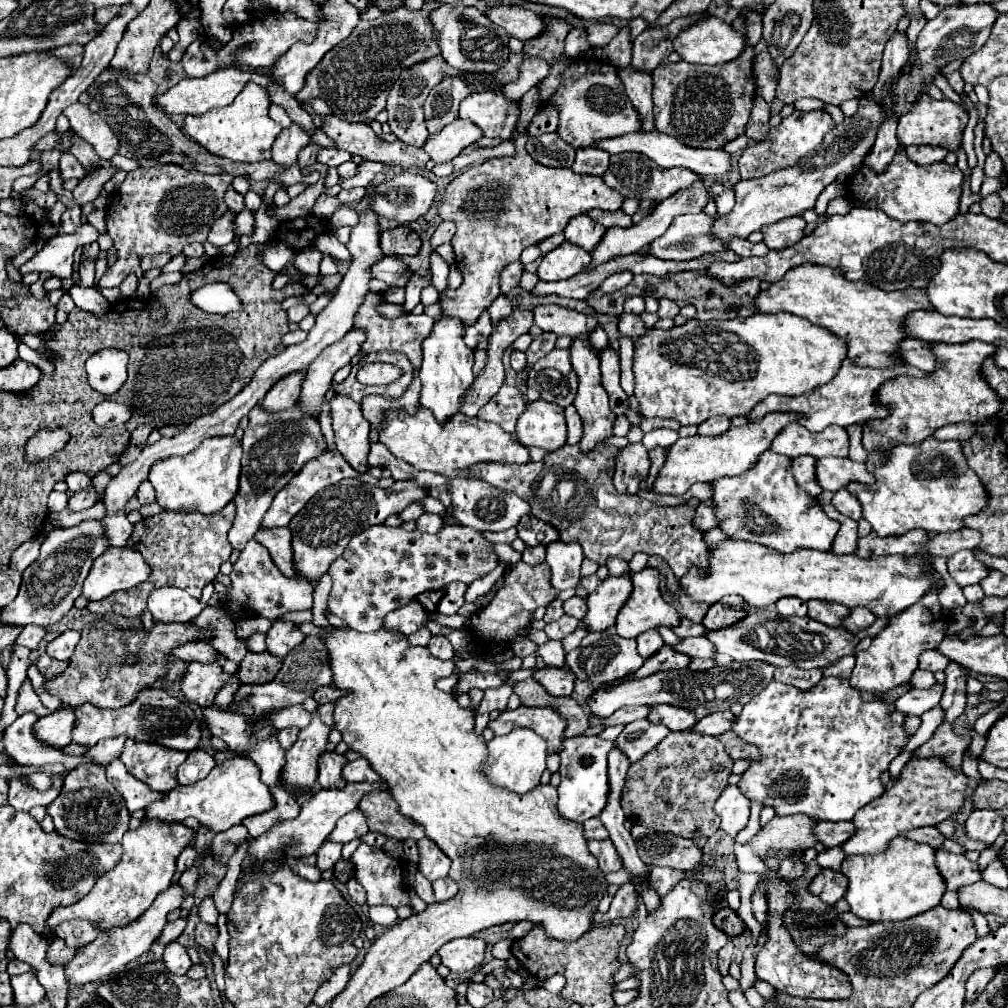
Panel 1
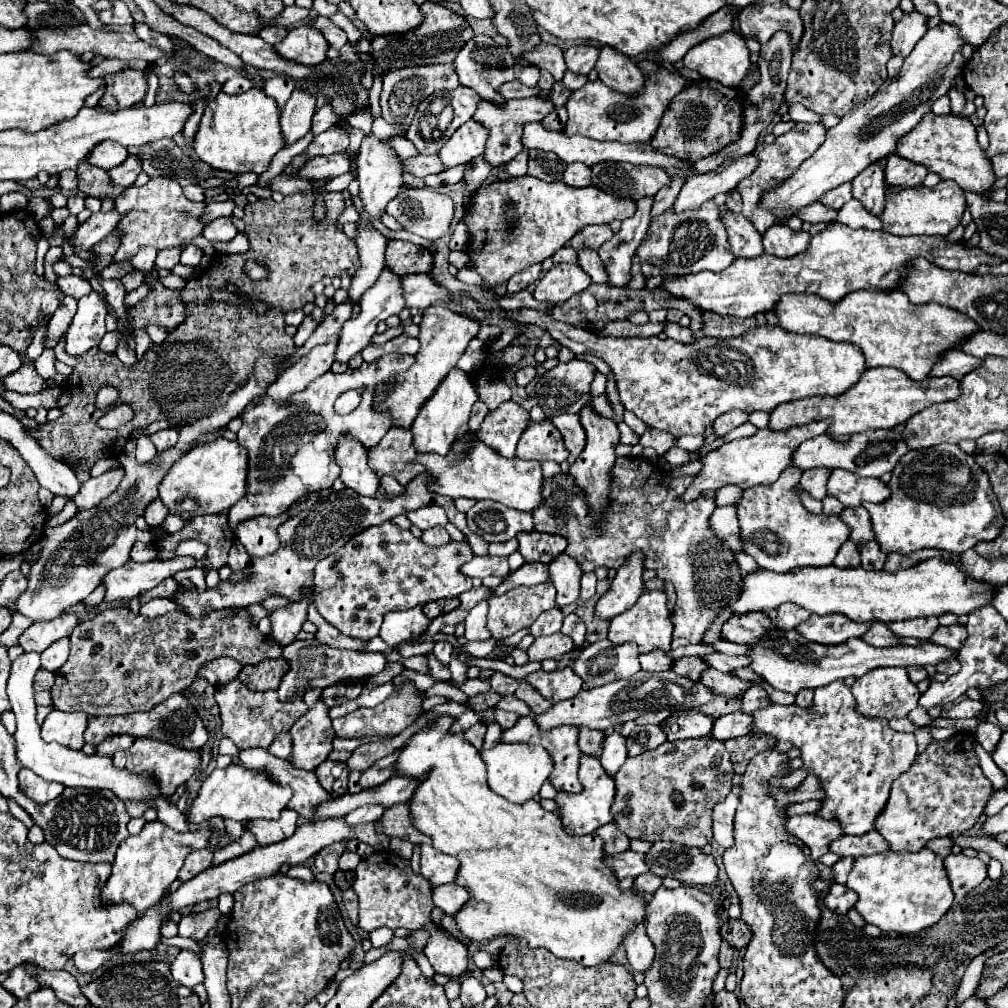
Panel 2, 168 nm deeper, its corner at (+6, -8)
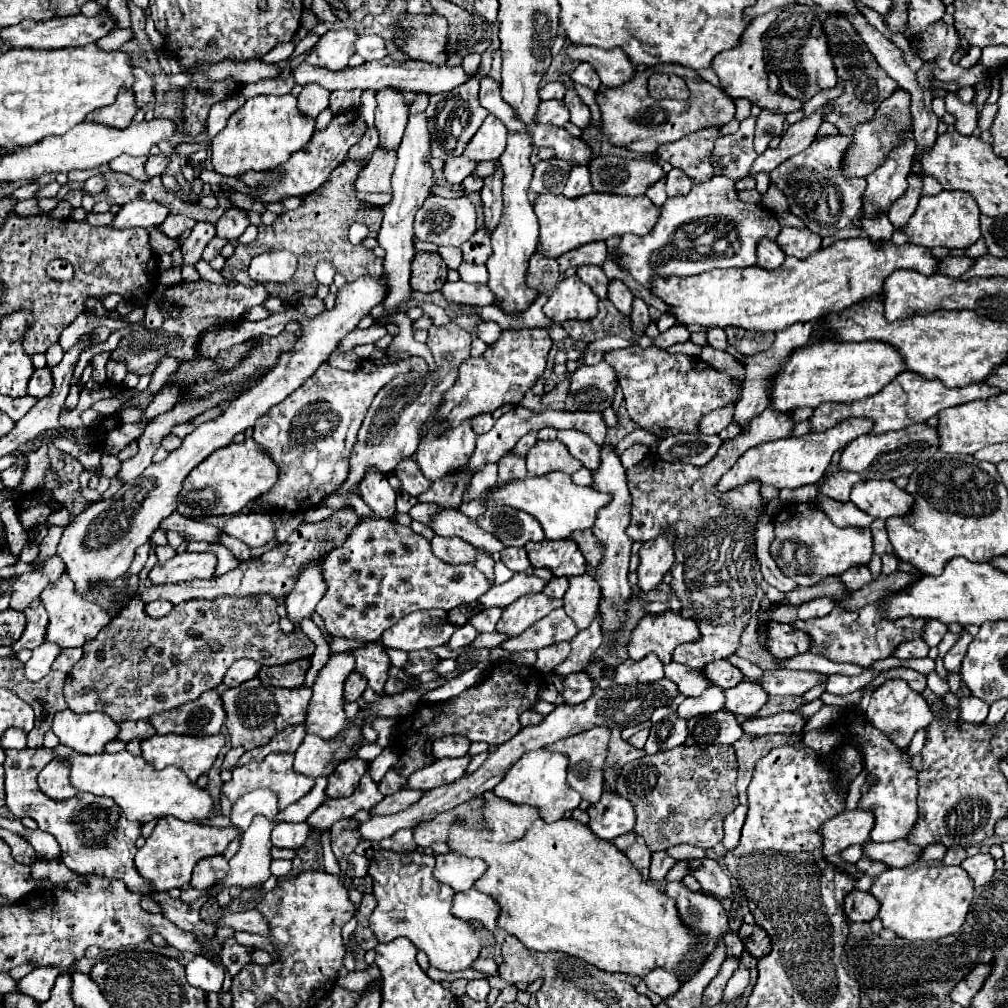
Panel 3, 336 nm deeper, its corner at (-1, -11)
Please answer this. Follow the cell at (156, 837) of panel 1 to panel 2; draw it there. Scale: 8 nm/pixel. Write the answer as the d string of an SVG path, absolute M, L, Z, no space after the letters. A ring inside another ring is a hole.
M160 820L146 822L140 834L128 836L118 852L116 860L112 864L112 876L106 882L102 890L102 900L106 904L118 904L118 902L130 902L140 914L148 908L152 908L158 900L164 898L170 884L178 878L178 872L186 860L186 856L192 850L202 850L208 846L212 838L212 830L208 826L202 826L202 830L194 832L176 832L168 826L164 826Z

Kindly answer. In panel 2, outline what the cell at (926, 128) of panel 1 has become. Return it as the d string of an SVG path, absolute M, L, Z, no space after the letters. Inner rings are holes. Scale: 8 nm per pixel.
M928 112L922 122L918 122L918 126L910 134L906 134L902 142L898 142L896 154L914 164L926 166L928 172L936 172L942 180L954 180L962 190L972 190L980 196L988 194L998 180L994 176L990 158L986 158L984 150L976 140L976 128L968 118L956 114L936 116Z

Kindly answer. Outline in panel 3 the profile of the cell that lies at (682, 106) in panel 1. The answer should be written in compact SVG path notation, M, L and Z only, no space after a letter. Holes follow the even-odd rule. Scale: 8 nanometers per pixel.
M719 127L699 129L697 133L691 133L681 141L661 145L661 149L657 149L657 155L663 161L671 163L673 167L683 169L695 183L699 183L713 175L711 153L713 153L713 143L719 135L721 135Z

